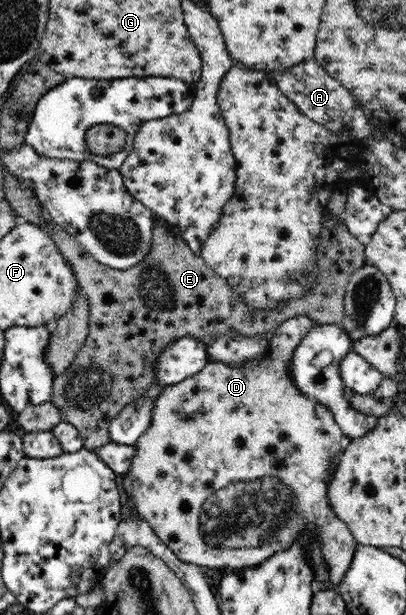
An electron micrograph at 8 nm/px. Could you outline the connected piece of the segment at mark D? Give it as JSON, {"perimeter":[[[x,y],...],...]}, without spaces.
{"perimeter":[[[306,316],[289,318],[271,333],[265,350],[260,355],[241,363],[210,360],[202,372],[196,376],[175,385],[165,385],[161,394],[155,399],[155,416],[152,418],[152,424],[147,433],[135,445],[136,454],[127,475],[130,477],[130,487],[133,490],[132,499],[135,504],[135,512],[138,511],[139,516],[148,522],[156,536],[160,537],[160,540],[183,562],[209,569],[222,569],[223,567],[243,569],[248,566],[257,566],[260,565],[260,562],[265,562],[270,556],[277,554],[278,551],[286,550],[289,544],[299,537],[301,527],[305,523],[312,523],[320,530],[318,544],[320,544],[320,550],[326,564],[330,567],[331,583],[334,588],[344,578],[345,571],[352,563],[353,554],[358,544],[352,533],[349,532],[348,526],[336,516],[329,503],[330,486],[328,485],[327,471],[329,466],[332,466],[332,458],[339,458],[342,455],[342,438],[345,435],[336,423],[330,407],[316,402],[315,399],[308,398],[295,385],[294,378],[291,378],[293,354],[302,339],[308,334],[308,330],[315,325],[315,322]]]}

